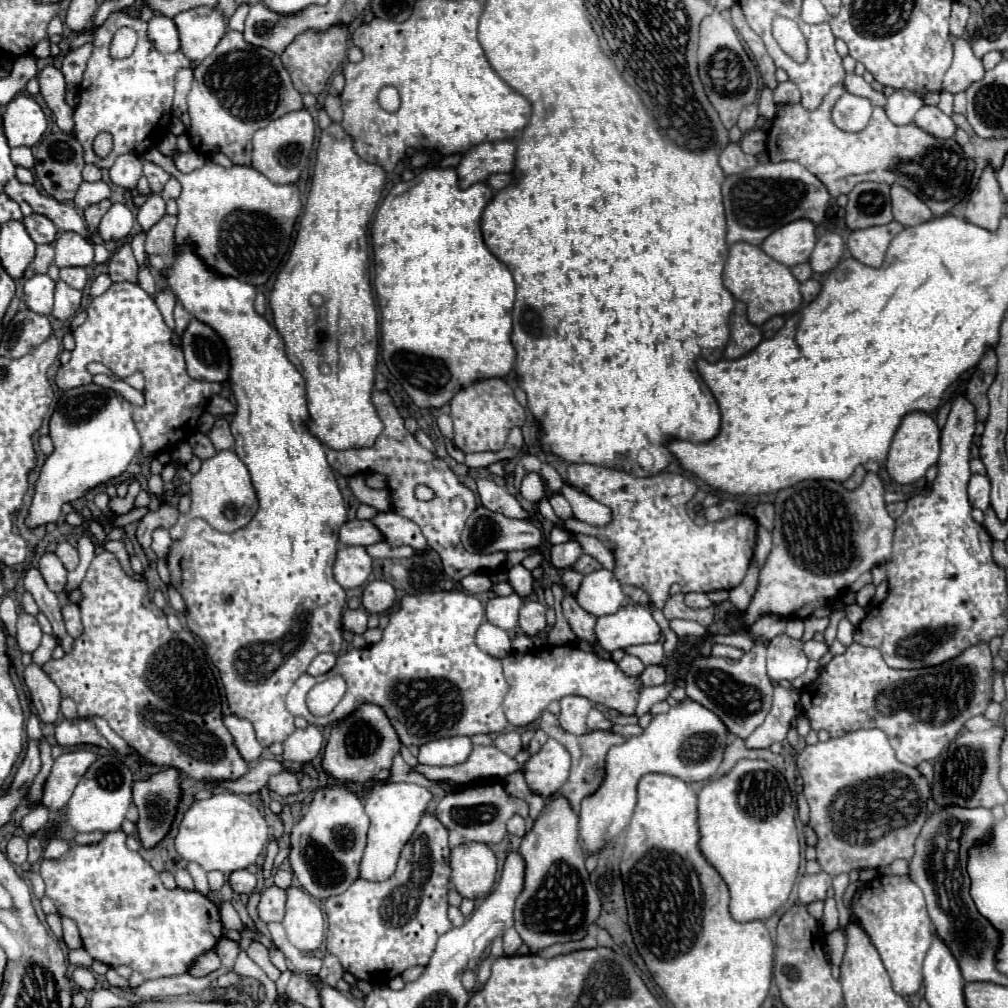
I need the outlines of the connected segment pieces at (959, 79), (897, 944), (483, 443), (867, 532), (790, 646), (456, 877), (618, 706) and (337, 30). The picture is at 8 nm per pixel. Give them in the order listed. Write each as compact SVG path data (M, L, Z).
M956 38L954 40L954 60L944 76L942 90L950 94L964 92L970 84L982 80L982 76L984 76L982 60L974 56L970 42L964 38Z
M878 876L870 880L852 908L856 918L868 932L872 944L878 948L880 958L892 978L894 992L910 996L922 986L922 960L930 948L932 920L926 910L924 894L910 876Z
M502 378L478 380L472 386L460 390L450 400L450 416L454 420L454 444L462 452L498 452L514 426L522 426L526 420L524 408L516 402L512 388Z
M868 472L864 482L856 490L846 490L840 482L832 480L810 480L784 488L776 494L776 524L772 530L774 548L760 570L760 584L744 616L732 616L730 626L746 626L758 620L762 614L782 614L784 618L808 618L816 608L830 606L838 600L848 586L864 572L872 570L874 564L886 562L892 552L894 518L886 510L884 486L878 474Z
M780 634L768 644L768 676L776 682L794 680L804 674L808 658L802 650L804 642Z
M460 844L450 852L450 882L464 898L484 898L492 892L503 865L500 868L498 856L486 844Z
M552 646L536 652L512 652L504 660L504 678L510 686L504 698L504 712L512 726L528 726L540 718L550 702L560 700L568 694L586 696L594 704L604 704L622 714L634 714L640 688L658 686L666 682L666 672L662 666L648 666L642 676L630 678L612 660L600 660L592 652L582 652L578 646Z
M336 24L336 26L330 26L328 30L306 30L306 32L298 34L286 46L286 50L280 54L280 58L282 58L282 64L284 64L284 68L288 70L288 74L292 78L294 88L300 94L306 94L306 92L320 94L326 88L330 76L334 74L334 70L340 68L340 64L346 58L348 36L350 36L348 26Z

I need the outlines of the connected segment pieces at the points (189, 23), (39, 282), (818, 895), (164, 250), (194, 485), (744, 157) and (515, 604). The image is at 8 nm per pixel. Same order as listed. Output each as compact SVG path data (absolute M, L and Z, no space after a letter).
M192 8L176 14L172 20L180 34L180 50L192 62L202 62L226 32L224 16L218 8Z
M36 274L24 284L24 302L26 306L42 316L52 312L54 304L54 280L48 274Z
M820 872L814 876L802 876L800 886L798 886L798 896L802 904L810 904L816 900L826 900L826 890L830 888L830 874Z
M164 216L146 232L146 252L158 256L170 256L174 250L174 228L176 216Z
M222 450L202 462L202 468L192 476L190 498L192 506L188 514L204 518L212 528L220 532L234 532L244 528L258 510L258 498L248 468L234 450Z
M730 142L720 152L720 168L724 170L724 174L740 174L748 168L754 168L756 164L758 164L758 158L750 156L750 154L744 154L738 144Z
M518 594L492 598L486 604L486 618L488 618L490 624L494 624L502 630L512 630L518 624L520 604L522 604L522 598Z

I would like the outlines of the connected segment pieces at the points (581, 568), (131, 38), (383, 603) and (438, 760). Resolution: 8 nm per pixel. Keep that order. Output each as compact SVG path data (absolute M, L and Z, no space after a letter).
M582 554L576 562L574 562L574 566L572 566L572 570L578 570L580 574L590 574L590 572L594 572L594 570L600 570L602 566L600 566L600 562L598 560L594 560L592 556L588 556L588 554Z
M120 28L114 34L114 42L112 42L112 48L110 48L112 56L114 58L128 58L136 48L136 40L138 40L138 36L132 28Z
M374 580L364 588L362 604L370 614L384 614L396 600L396 590L384 580Z
M468 736L438 738L420 746L418 762L428 766L456 766L462 764L472 752L472 742Z

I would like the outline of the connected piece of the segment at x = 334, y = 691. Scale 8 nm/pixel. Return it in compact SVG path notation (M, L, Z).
M332 676L320 684L316 684L306 698L308 710L314 716L326 716L334 710L338 700L342 700L342 695L346 690L346 682L340 676Z

